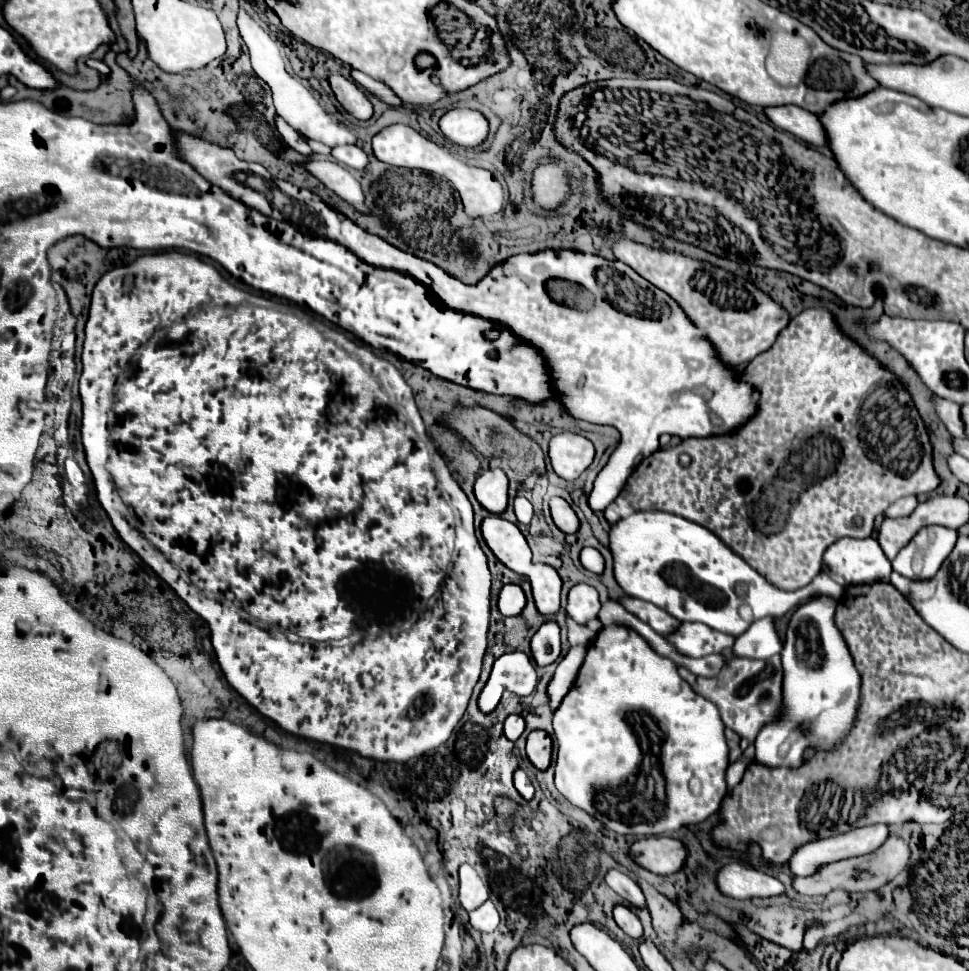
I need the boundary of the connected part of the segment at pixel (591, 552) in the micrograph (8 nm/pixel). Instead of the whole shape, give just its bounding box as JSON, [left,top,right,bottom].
[580,548,604,574]

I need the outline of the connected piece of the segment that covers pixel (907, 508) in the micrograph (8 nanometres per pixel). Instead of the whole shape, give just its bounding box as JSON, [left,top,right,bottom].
[886,496,916,518]

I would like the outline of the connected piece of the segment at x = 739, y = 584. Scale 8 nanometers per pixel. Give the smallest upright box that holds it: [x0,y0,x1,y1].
[608,510,845,638]

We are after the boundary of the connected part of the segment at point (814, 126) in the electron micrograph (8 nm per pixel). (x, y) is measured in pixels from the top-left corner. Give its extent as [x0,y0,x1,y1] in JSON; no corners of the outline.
[764,106,828,146]

